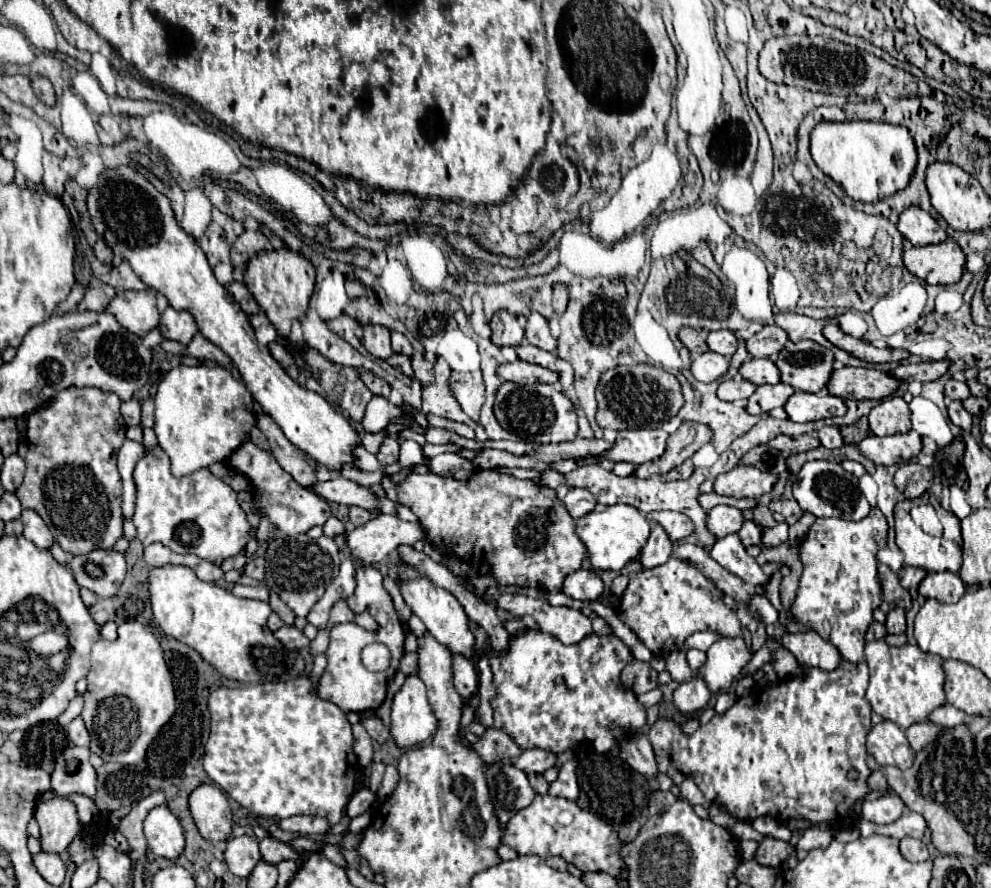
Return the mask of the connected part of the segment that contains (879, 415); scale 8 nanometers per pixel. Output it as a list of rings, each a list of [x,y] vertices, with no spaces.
[[[884,398],[872,412],[870,412],[870,430],[876,436],[892,436],[892,434],[904,434],[912,428],[910,422],[910,408],[904,402],[904,398]]]

